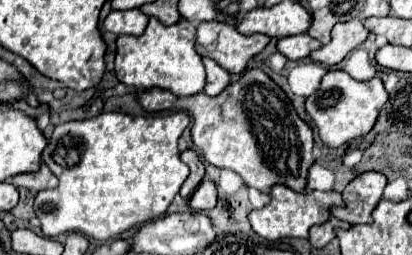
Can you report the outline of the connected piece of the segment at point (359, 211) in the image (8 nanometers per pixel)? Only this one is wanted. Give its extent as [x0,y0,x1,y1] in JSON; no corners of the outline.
[331,171,387,225]

